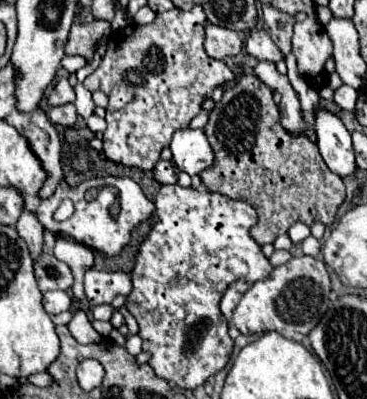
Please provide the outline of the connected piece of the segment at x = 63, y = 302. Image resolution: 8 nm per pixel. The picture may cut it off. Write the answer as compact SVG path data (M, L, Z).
M45 291L43 293L43 307L49 315L69 311L71 309L71 297L65 291Z

